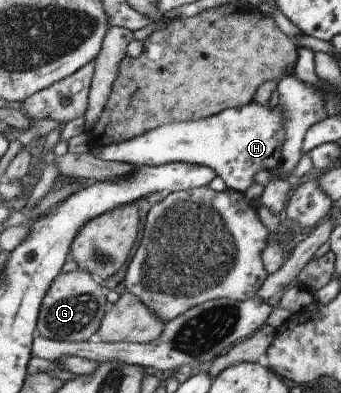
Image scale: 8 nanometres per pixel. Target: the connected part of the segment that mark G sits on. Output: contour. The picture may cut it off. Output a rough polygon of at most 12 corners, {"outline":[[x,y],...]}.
{"outline":[[84,270],[58,274],[35,333],[93,339],[109,307]]}

